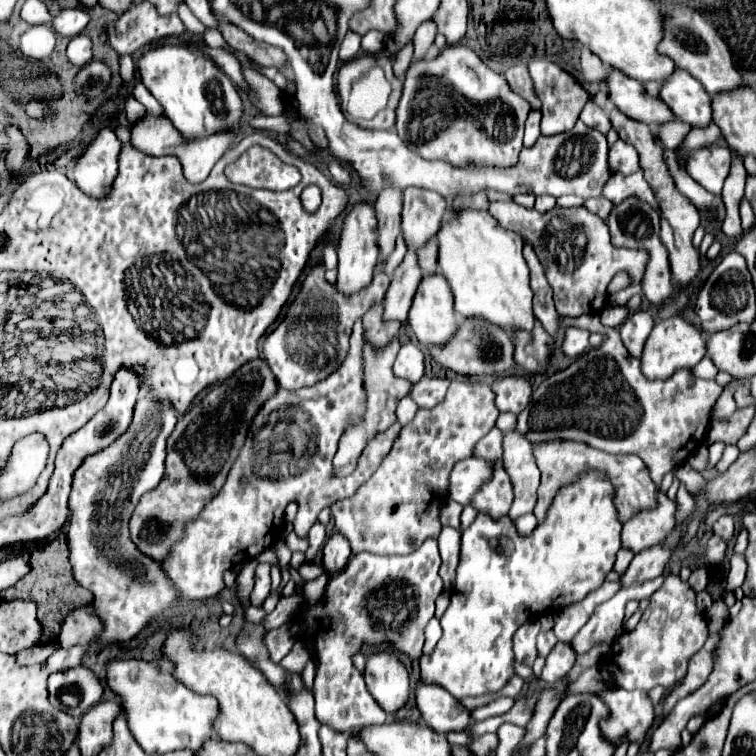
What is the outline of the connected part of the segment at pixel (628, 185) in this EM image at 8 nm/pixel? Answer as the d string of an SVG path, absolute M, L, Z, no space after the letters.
M641 172L631 174L631 176L613 174L607 184L609 186L605 186L603 196L609 198L613 204L619 204L621 200L627 200L627 198L639 198L641 202L647 202L649 206L653 206L653 210L659 210L655 192L651 190L649 182L645 180L645 176Z

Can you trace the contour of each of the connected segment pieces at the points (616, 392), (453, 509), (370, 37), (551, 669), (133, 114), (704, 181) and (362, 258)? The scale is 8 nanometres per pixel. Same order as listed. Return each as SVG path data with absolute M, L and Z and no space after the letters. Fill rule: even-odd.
M609 328L599 348L589 348L569 368L541 380L537 390L533 390L531 402L517 416L517 430L527 440L575 440L609 454L637 454L647 464L655 486L661 488L663 474L681 466L689 458L689 454L693 454L697 446L705 440L711 410L723 390L725 388L719 386L715 380L695 378L689 368L677 370L667 380L645 378L639 368L639 360L631 358L631 354L625 350L619 338L619 330Z
M447 500L443 504L443 508L441 508L441 524L461 530L461 520L459 520L461 518L461 510L463 510L463 506L459 506L457 502Z
M369 32L367 36L363 36L361 40L361 50L365 54L379 54L385 46L385 34L383 32Z
M557 642L555 648L551 650L551 654L547 656L541 678L549 684L561 680L575 664L575 658L577 658L577 654L575 654L575 650L571 650L571 646L567 642Z
M131 94L125 98L125 112L127 112L127 120L129 120L129 124L133 124L135 120L139 120L141 118L141 114L145 112L145 108L143 108L143 104L139 104Z
M727 146L697 148L685 154L687 174L713 194L721 194L723 182L729 174L729 162L731 150L727 150Z
M357 204L343 222L341 240L337 246L339 252L339 268L337 268L337 284L335 288L343 296L357 294L359 290L367 288L373 280L375 266L379 262L379 248L377 248L377 218L375 208L369 204Z

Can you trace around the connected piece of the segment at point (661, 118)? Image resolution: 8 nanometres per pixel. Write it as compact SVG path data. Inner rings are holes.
M613 70L609 76L609 98L625 116L635 118L647 126L661 126L665 122L677 120L661 98L649 96L637 80L627 78L619 70Z

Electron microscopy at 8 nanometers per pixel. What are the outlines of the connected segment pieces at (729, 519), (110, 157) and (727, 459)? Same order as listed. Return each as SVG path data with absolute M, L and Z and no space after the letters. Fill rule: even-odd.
M721 516L717 522L715 522L715 534L721 536L723 540L731 540L733 534L735 534L735 524L733 524L733 516Z
M103 128L77 158L73 180L89 196L103 198L117 176L119 140L111 128Z
M725 446L723 456L721 456L721 460L717 462L715 470L717 470L717 472L725 472L725 470L735 462L737 456L739 456L739 448L737 448L737 446Z

